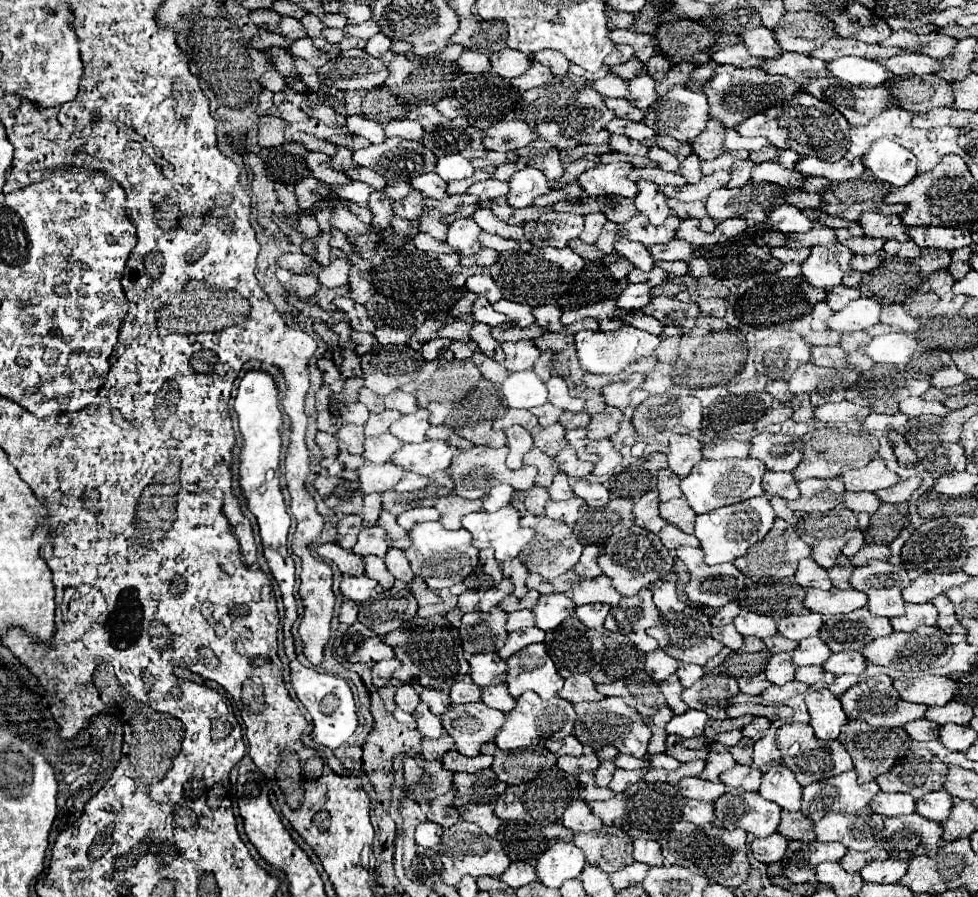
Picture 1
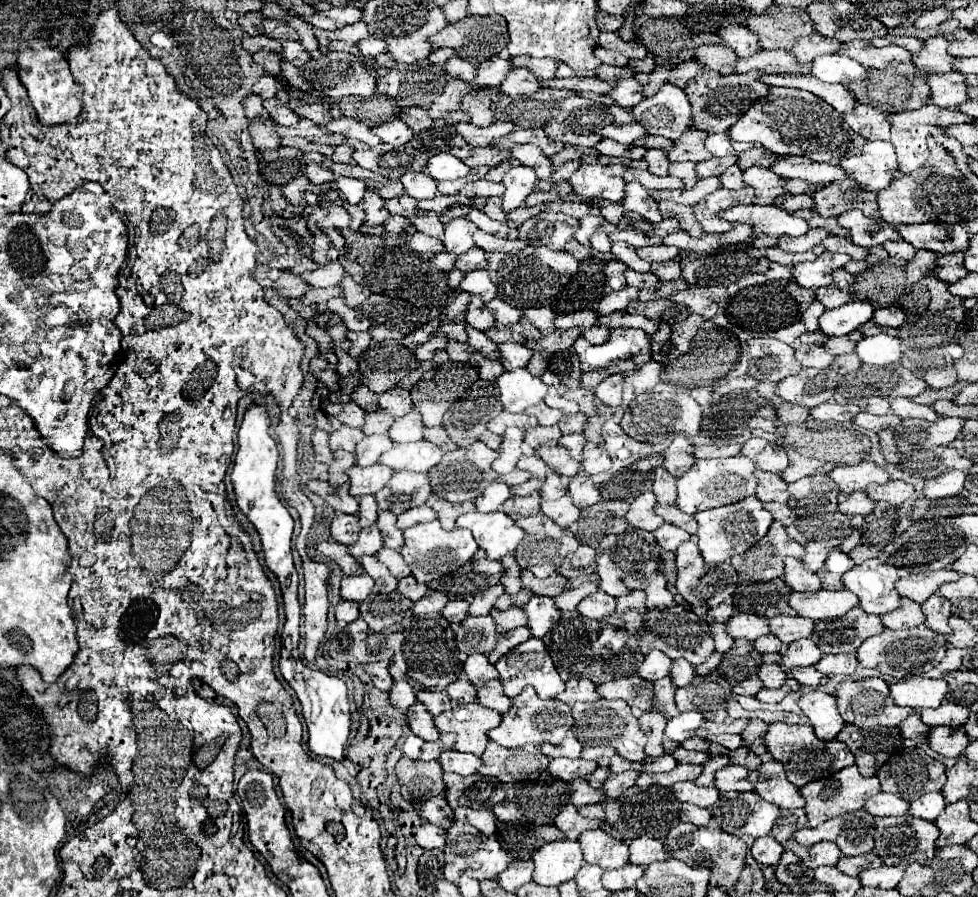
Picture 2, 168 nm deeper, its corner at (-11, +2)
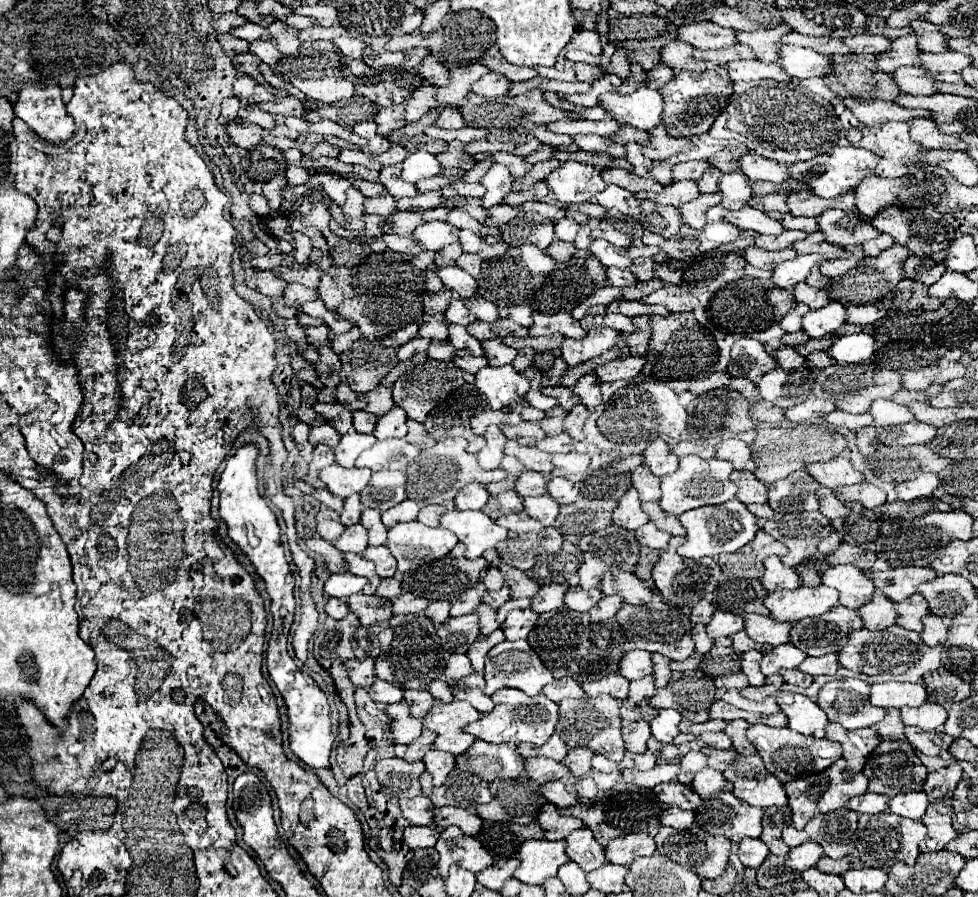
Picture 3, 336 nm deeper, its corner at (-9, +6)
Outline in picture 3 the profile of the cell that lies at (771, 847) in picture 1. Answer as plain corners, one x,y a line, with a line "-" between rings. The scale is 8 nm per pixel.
744,838
740,842
738,858
746,868
758,868
764,862
766,856
768,856
768,848
766,848
766,844
762,844
760,838
756,838
756,840
746,840

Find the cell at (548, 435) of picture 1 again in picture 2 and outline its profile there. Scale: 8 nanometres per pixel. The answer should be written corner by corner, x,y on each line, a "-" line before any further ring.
536,426
536,428
528,430
524,434
524,438
534,450
538,450
542,446
556,446
558,440
562,438
562,432
558,426

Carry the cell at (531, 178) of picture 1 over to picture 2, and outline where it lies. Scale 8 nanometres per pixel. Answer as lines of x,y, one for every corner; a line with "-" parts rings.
522,164
514,166
510,172
506,172
506,176
504,176
502,182
506,186
502,208
506,212
524,206
526,198
532,192
536,192
536,186
538,186
538,178
536,178
534,170
528,168
528,166
522,166

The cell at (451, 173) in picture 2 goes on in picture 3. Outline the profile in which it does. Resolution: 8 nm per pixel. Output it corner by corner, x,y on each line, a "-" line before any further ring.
410,152
406,156
406,160
402,162
402,174
400,176
402,176
402,180
406,180
410,184
416,184
418,180
436,176
440,172
442,172
442,166
438,164
434,154
428,154
428,152

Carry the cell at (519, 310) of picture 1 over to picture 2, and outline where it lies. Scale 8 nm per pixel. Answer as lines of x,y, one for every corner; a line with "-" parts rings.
494,298
494,300
488,302
486,306
488,306
490,312
496,316
496,320
502,322
502,324
516,324
516,322
520,322
522,316
524,316
524,312
522,312
520,308
510,306
508,302
504,302
504,300
500,300
500,298

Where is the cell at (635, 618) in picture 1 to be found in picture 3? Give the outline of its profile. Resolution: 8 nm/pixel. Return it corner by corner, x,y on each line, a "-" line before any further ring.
602,596
598,604
588,612
592,622
604,622
616,616
618,608
622,608
622,598
620,596

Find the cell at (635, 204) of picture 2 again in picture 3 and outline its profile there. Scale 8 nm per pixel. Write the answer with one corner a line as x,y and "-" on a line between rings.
606,186
606,190
596,194
592,198
592,202
600,204
608,210
616,208
626,216
638,216
638,198
632,192
628,192
624,188
618,188
618,186

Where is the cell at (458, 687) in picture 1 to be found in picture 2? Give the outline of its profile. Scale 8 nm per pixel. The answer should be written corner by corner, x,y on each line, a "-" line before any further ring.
460,678
448,686
448,696
456,702
476,702
476,688
470,684
470,680

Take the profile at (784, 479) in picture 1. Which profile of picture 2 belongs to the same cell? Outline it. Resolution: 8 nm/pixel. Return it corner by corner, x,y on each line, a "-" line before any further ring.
756,470
756,478
760,480
756,496
762,502
788,502
788,498
790,498
788,484
786,484
786,480
782,480
780,474

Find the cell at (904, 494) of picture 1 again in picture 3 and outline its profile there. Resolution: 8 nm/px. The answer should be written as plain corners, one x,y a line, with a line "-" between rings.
868,482
834,488
834,494
842,502
858,502
864,508
876,508
876,506
886,502
886,492
882,492
880,488
876,488
876,486
868,484

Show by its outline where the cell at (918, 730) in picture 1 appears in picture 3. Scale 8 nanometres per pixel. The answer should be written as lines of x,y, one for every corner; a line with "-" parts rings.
886,710
884,720
874,724
874,728
882,738
894,740
894,738
902,738
904,724
902,724
902,720
898,720
898,710

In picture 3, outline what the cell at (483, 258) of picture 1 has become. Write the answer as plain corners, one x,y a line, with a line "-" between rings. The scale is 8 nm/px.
456,242
450,244
450,246
440,248
440,252
436,256
436,266
452,266
460,254
462,254
462,248

